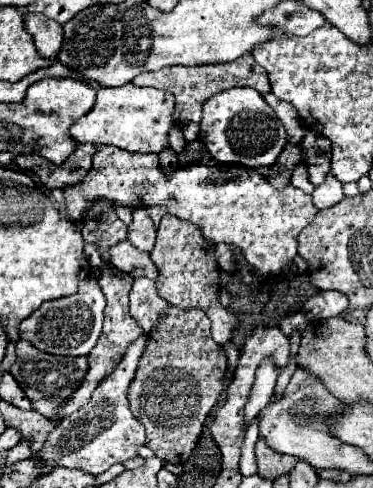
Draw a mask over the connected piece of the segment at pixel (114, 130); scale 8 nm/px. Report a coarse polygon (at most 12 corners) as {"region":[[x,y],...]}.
{"region":[[157,88],[97,90],[69,128],[77,144],[161,152],[175,98]]}

